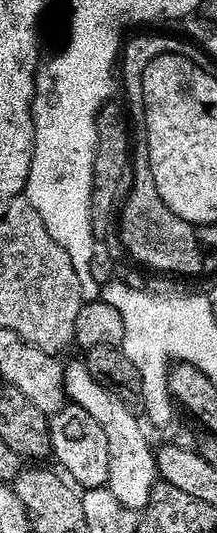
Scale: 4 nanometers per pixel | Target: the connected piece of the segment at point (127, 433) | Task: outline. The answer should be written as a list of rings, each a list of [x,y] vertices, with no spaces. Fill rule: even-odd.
[[[84,359],[67,360],[63,368],[63,386],[68,399],[76,406],[89,412],[89,416],[101,425],[108,441],[109,451],[109,476],[106,488],[122,506],[133,511],[140,511],[147,505],[151,490],[157,481],[157,466],[154,451],[130,407],[117,396],[97,384],[89,376],[88,366]]]

